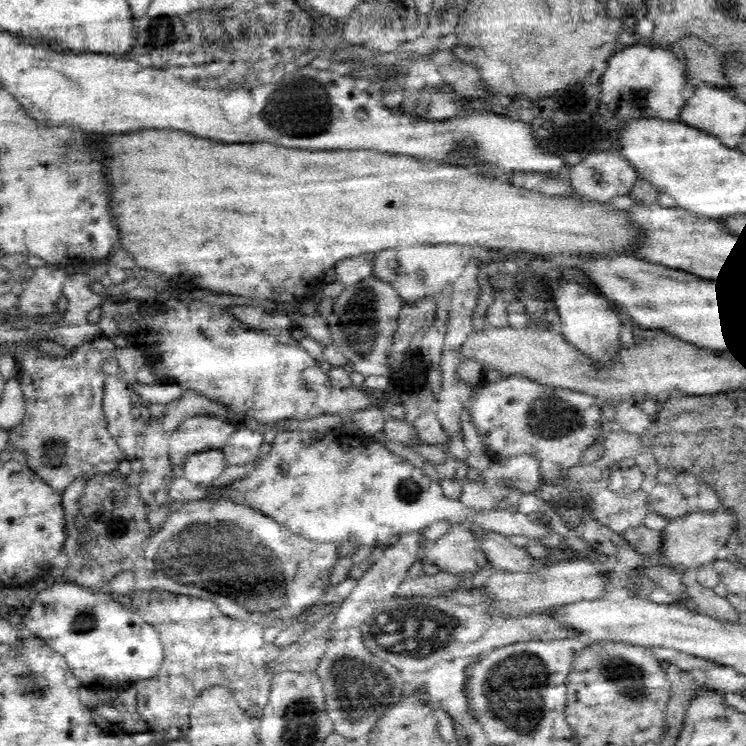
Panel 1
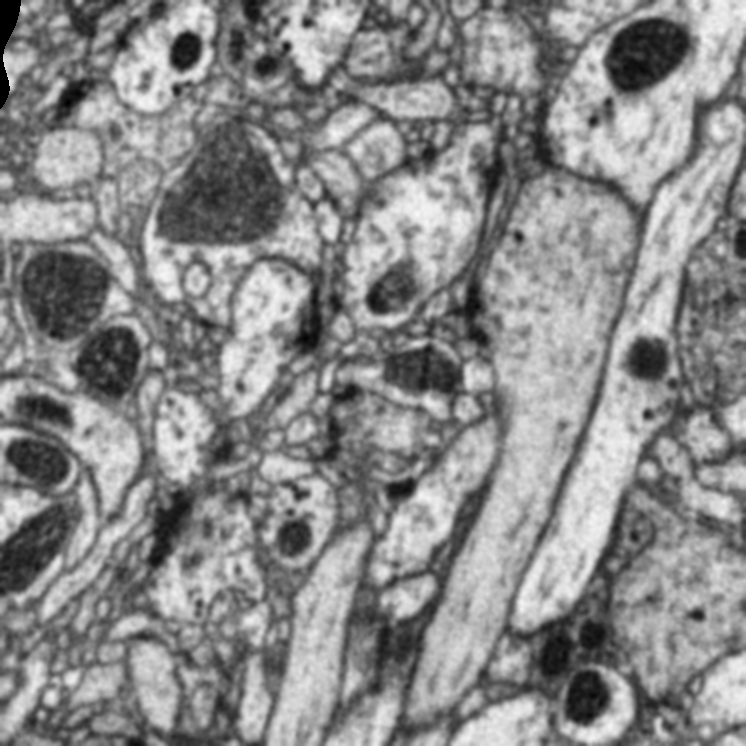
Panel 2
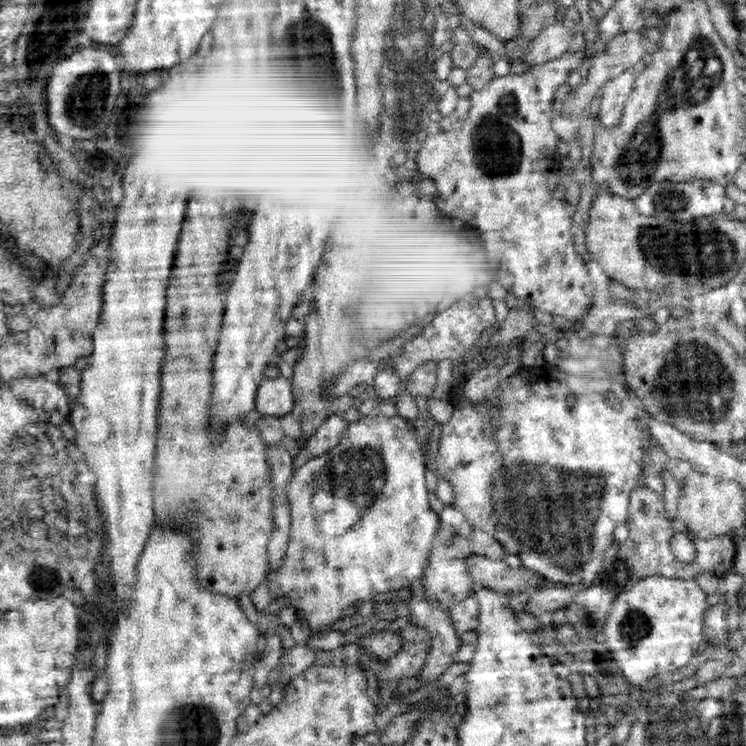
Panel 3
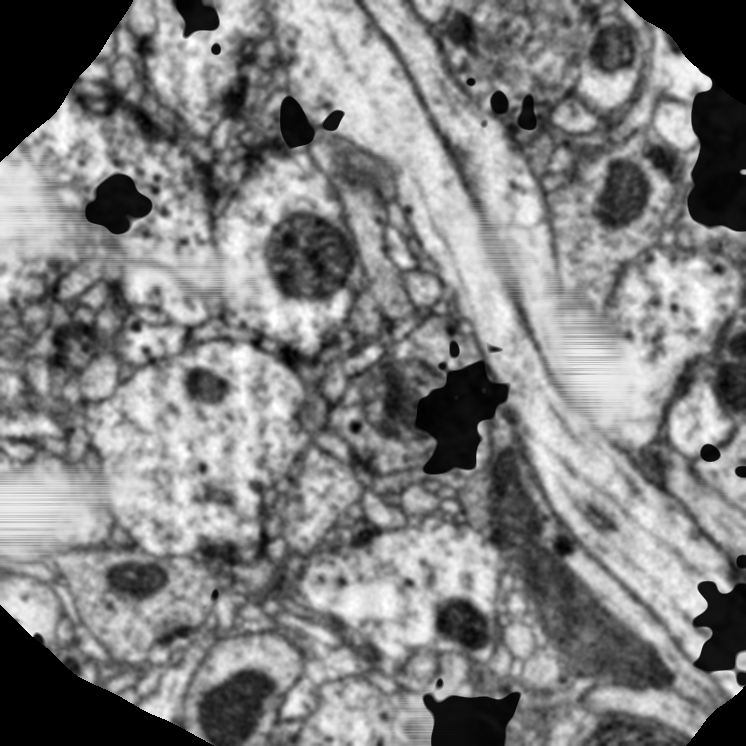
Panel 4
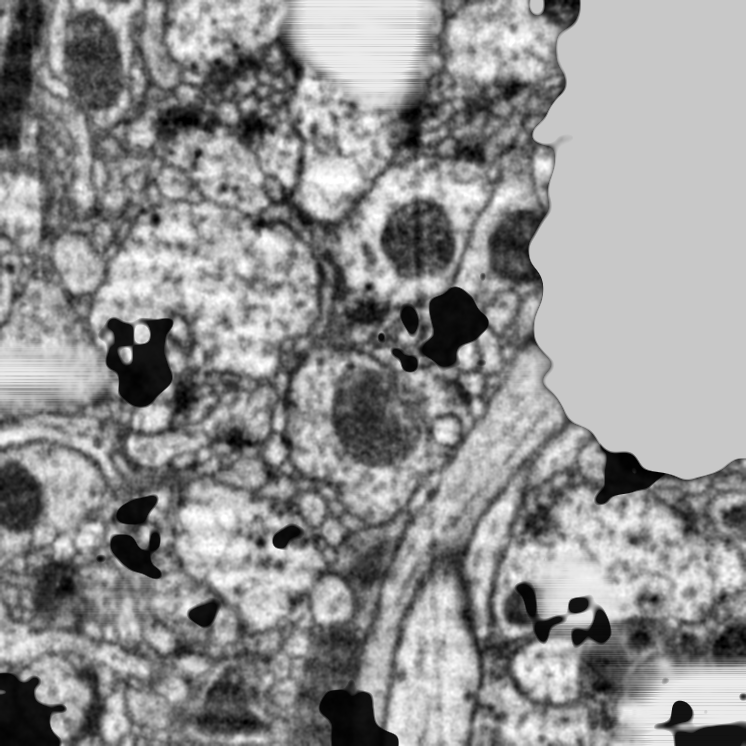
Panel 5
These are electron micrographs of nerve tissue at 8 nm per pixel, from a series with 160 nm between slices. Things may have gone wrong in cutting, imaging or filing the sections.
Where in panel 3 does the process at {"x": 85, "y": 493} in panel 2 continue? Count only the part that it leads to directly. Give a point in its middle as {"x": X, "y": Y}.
{"x": 614, "y": 95}

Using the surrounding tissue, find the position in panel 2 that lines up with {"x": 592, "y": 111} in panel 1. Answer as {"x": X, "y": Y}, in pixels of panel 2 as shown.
{"x": 583, "y": 642}

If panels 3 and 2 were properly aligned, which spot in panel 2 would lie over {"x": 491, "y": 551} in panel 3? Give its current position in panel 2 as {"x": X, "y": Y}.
{"x": 301, "y": 172}

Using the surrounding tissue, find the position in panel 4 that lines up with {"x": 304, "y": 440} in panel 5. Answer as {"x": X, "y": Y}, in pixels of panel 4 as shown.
{"x": 377, "y": 469}

